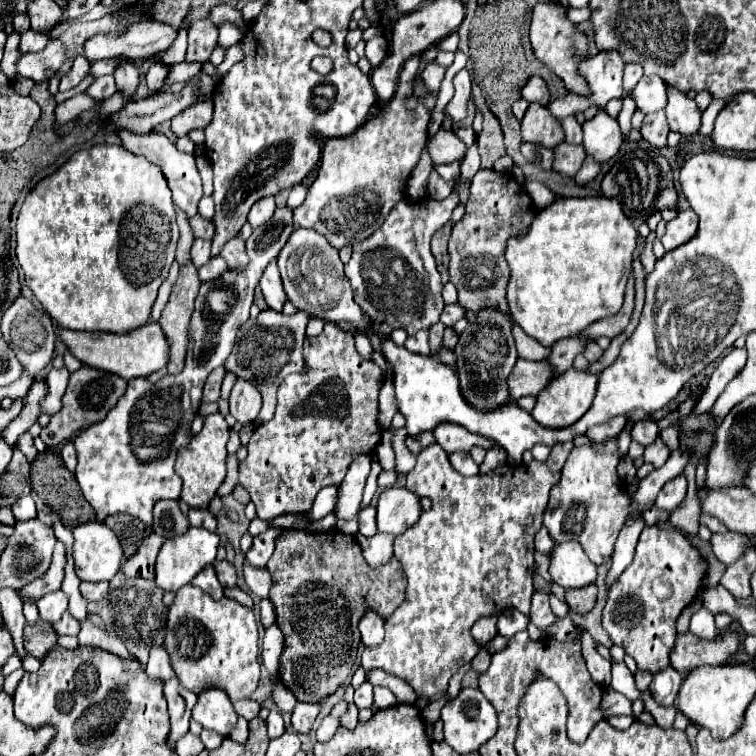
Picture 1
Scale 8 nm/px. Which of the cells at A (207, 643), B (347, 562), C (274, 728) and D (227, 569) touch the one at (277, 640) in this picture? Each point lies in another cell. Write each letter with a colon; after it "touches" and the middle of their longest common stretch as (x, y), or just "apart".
A: touches (259, 655)
B: touches (283, 646)
C: apart
D: apart

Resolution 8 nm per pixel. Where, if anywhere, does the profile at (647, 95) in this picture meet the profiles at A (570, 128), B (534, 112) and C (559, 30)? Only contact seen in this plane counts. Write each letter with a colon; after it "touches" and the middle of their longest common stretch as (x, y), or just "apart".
A: apart
B: apart
C: apart

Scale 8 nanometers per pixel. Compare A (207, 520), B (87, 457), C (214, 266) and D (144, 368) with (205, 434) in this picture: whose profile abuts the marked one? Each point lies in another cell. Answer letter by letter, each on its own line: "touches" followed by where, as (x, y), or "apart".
A: touches (198, 508)
B: touches (174, 469)
C: apart
D: apart

